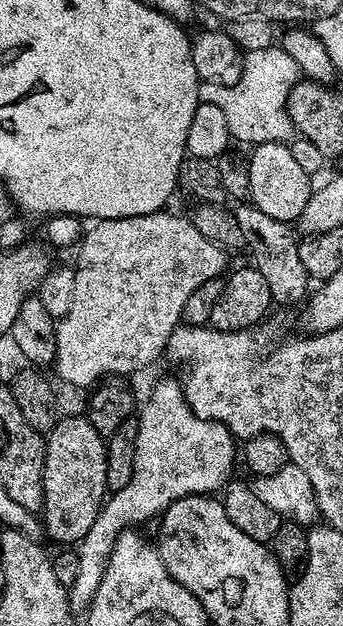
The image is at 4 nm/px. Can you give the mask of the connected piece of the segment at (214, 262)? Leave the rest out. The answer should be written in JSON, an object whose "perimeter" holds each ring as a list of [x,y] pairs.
{"perimeter":[[[168,211],[151,212],[143,218],[131,220],[101,220],[92,226],[96,228],[89,227],[86,235],[81,239],[78,245],[80,264],[78,263],[78,274],[74,278],[74,306],[70,310],[70,314],[63,317],[62,322],[56,325],[56,358],[54,361],[54,369],[56,368],[57,374],[64,380],[72,380],[74,387],[86,387],[85,389],[87,389],[88,380],[99,382],[104,379],[106,374],[129,374],[128,372],[138,371],[143,364],[154,363],[159,356],[162,356],[162,350],[167,349],[170,334],[174,334],[176,327],[183,321],[184,307],[190,298],[190,290],[198,290],[198,286],[202,282],[221,275],[220,271],[224,268],[225,249],[219,244],[209,244],[207,238],[192,227],[191,219],[176,220],[175,214]]]}

